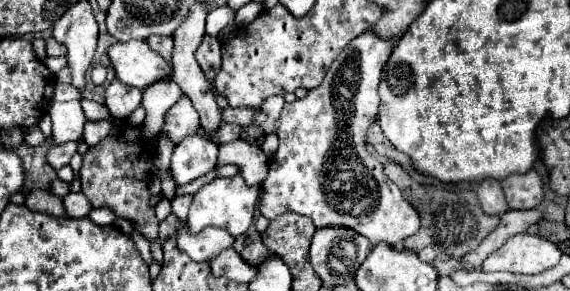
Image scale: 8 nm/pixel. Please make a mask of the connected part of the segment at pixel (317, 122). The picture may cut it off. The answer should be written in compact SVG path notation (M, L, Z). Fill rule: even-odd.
M365 31L357 39L353 39L343 51L341 57L333 61L329 67L323 83L311 91L303 99L295 99L293 103L285 103L281 113L281 123L277 129L279 147L275 157L269 163L269 173L265 181L261 183L261 197L259 197L259 211L267 219L275 219L283 215L285 211L293 211L299 215L309 217L315 227L349 227L355 233L367 237L371 245L387 243L393 249L403 247L403 239L417 233L419 229L419 215L417 211L403 199L399 187L389 181L389 177L383 171L383 165L379 157L373 157L365 135L369 125L379 115L379 95L377 85L383 71L383 65L387 63L391 55L391 41L383 41L375 37L373 33ZM329 173L335 173L335 179L329 177Z

